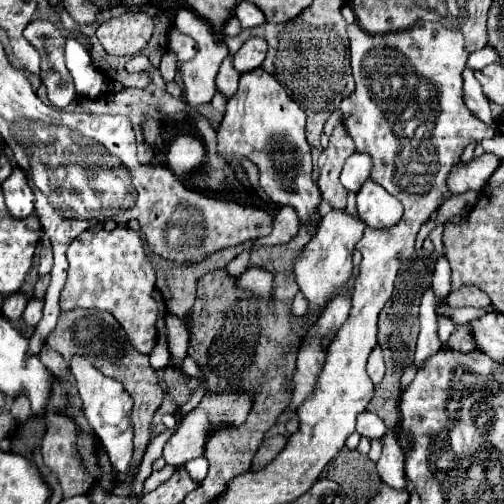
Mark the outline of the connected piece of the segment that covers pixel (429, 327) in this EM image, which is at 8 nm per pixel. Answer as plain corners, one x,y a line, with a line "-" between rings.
428,289
422,297
422,303
420,303
420,335
418,335
416,355
414,355
416,369
422,369
426,359
432,357
440,349
442,349
442,341
438,339
438,321
436,321
436,311
434,311
434,295
432,295
432,289

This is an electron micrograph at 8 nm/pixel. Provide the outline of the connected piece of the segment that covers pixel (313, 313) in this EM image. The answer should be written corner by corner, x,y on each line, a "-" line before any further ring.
330,211
328,215
324,215
320,219
320,225
318,225
316,235
310,239
310,243
296,257
296,261
294,261
296,283
300,287
300,293
308,301
308,311
306,311
308,321
298,331
300,343
308,337
308,333
316,325
318,317
324,313
326,303
334,295
338,295
338,291
350,279
350,275
352,275
352,253
354,253
354,245
362,237
362,231
364,229
366,227
364,227
364,223
358,217
350,217
346,211

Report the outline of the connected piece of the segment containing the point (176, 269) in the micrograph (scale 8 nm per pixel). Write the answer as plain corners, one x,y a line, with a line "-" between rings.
248,241
240,247
224,249
220,253
214,253
212,257
208,257
206,261
190,265
190,267
180,267
178,263
172,265
164,259
156,259
156,265
152,265
156,271
156,289
162,293
166,309
170,313
176,313
178,319
184,323
182,317
188,315
194,305
198,279
202,275
206,275
208,271
226,267
234,257
238,257
242,251
250,249
252,245
254,245
254,241

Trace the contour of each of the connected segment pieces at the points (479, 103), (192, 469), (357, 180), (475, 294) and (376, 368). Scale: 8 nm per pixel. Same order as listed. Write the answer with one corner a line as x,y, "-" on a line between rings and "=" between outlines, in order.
470,69
464,71
464,103
484,123
494,125
494,121
490,117
490,103
488,103
488,99
484,99
484,93
480,91
480,83
476,81
476,77
474,77
474,73
=
198,457
198,459
194,459
194,461
188,461
188,463
184,465
184,469
190,473
192,479
202,481
202,479
206,477
206,471
208,471
208,459
206,459
206,457
=
360,153
350,155
342,169
340,183
346,187
346,191
356,193
362,187
362,183
368,179
370,167
372,167
372,159
368,159
368,155
360,155
=
462,285
448,293
446,297
450,307
488,307
490,299
474,285
=
374,347
374,351
370,353
368,359
368,377
372,379
374,385
378,385
384,377
384,359
382,359
382,349

